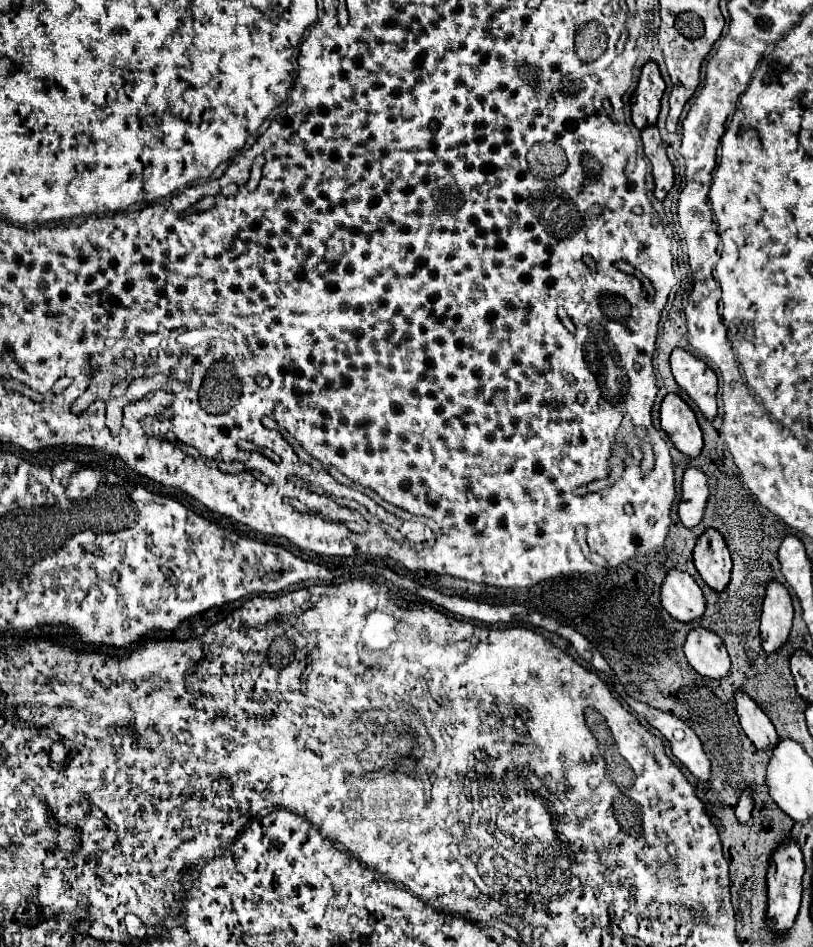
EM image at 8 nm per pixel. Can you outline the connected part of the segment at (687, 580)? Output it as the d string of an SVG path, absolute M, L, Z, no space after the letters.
M670 570L660 586L660 602L668 614L680 622L694 622L706 610L706 600L700 586L688 572Z

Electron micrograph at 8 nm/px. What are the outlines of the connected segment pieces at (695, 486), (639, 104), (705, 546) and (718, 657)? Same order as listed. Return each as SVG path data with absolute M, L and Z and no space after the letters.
M692 466L686 468L682 476L682 494L678 504L678 516L686 528L694 528L700 524L706 500L708 500L708 478L698 468Z
M646 62L636 88L636 100L632 104L632 122L636 128L646 128L656 124L660 112L660 98L664 94L664 80L656 62Z
M706 528L702 536L696 540L692 556L694 556L694 566L700 572L702 580L712 590L722 592L730 582L732 560L720 532L714 528Z
M692 628L688 632L684 654L690 666L702 676L724 678L730 670L730 658L722 638L708 628Z

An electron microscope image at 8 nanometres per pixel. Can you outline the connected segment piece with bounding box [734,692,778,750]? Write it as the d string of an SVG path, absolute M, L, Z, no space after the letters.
M736 692L736 714L746 736L754 742L756 748L774 748L778 744L778 734L770 718L760 710L760 706L744 692Z

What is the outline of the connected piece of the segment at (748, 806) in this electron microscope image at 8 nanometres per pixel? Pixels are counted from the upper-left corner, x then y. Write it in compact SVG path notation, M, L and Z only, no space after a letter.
M744 790L740 794L740 800L738 800L738 806L736 806L736 816L740 822L748 822L750 820L750 814L754 810L754 798L752 798L752 790Z

